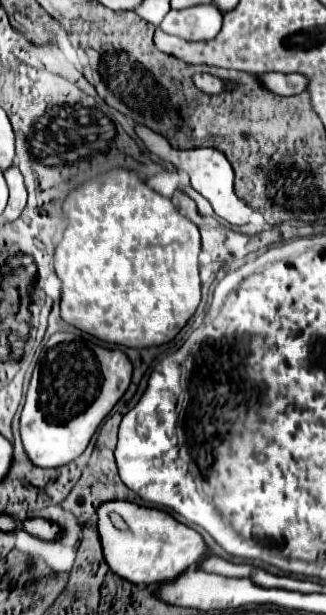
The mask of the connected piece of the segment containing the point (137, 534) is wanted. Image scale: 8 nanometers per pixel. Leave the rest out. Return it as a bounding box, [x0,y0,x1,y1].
[99,501,211,585]

